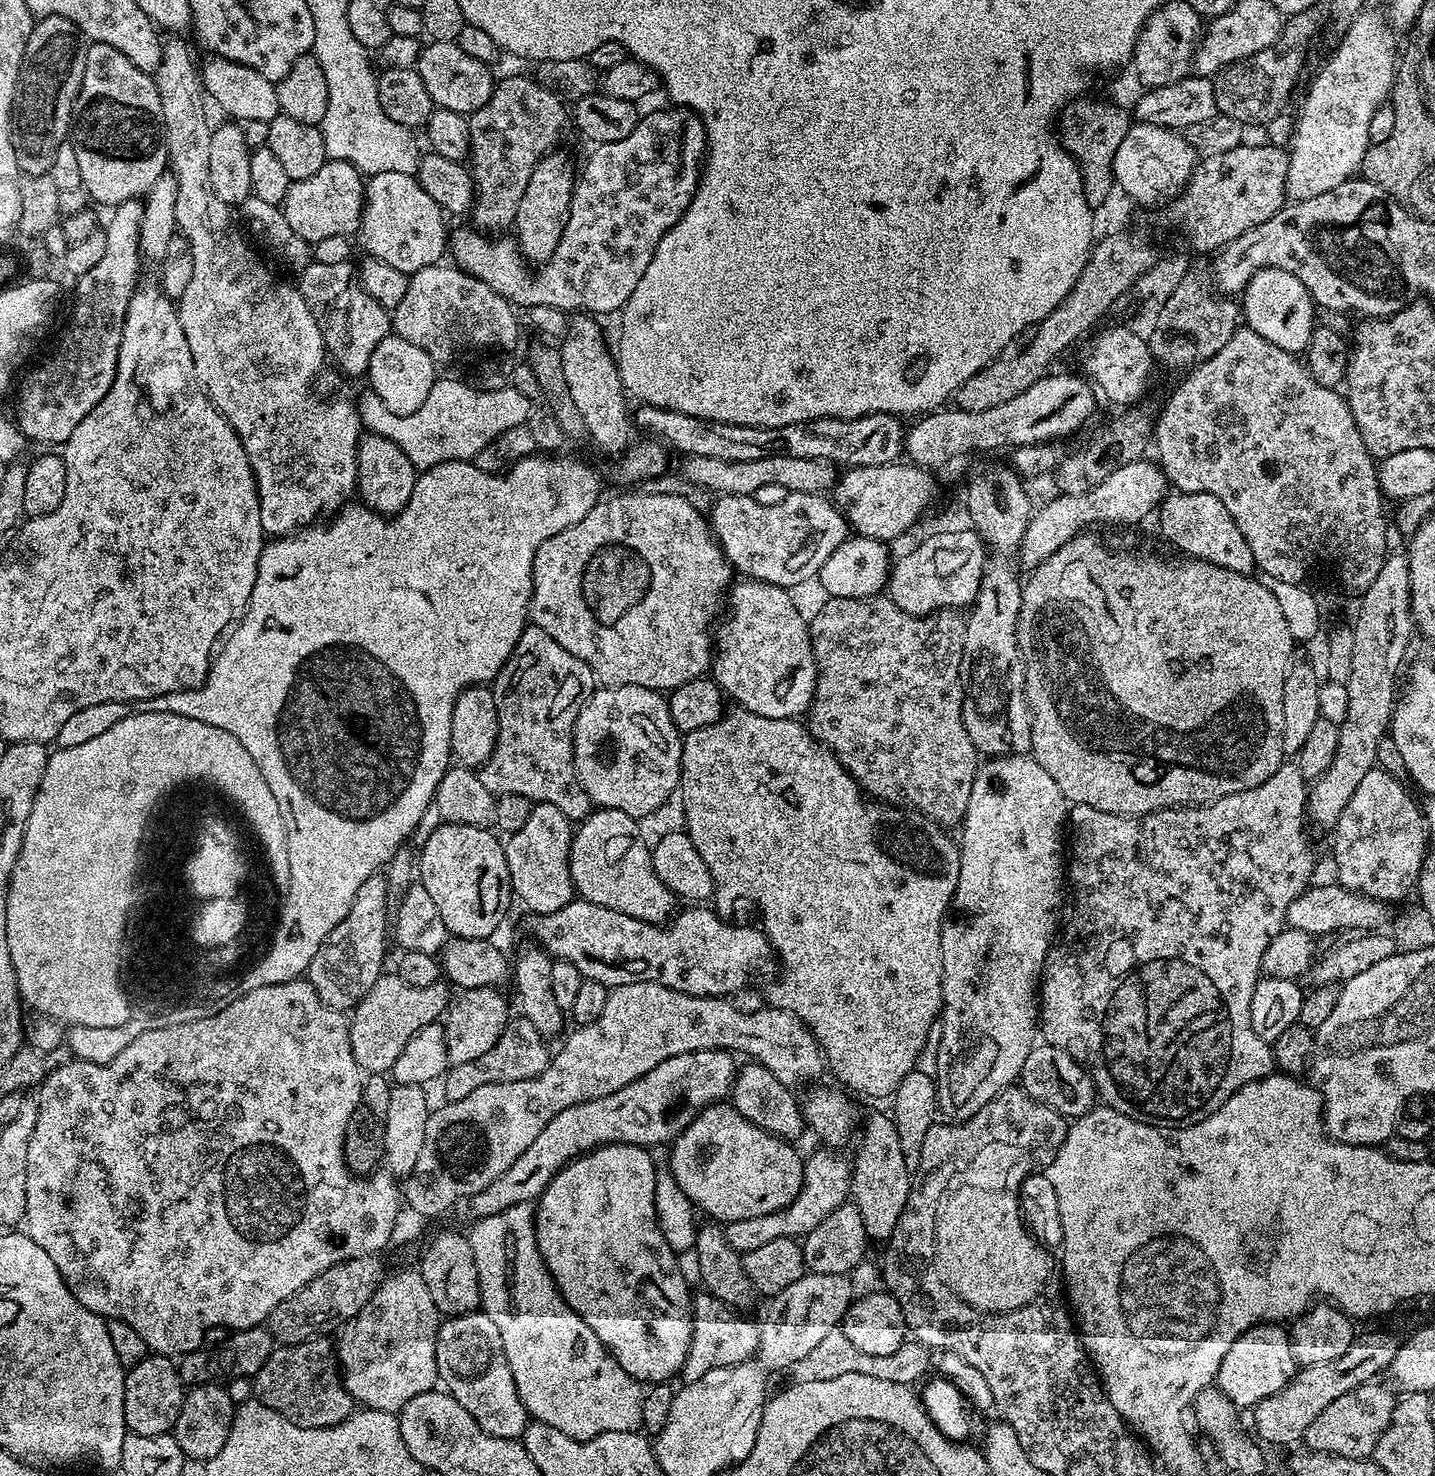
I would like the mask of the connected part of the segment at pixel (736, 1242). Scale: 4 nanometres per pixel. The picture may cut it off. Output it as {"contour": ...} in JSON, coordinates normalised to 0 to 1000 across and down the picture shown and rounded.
{"contour":[[[571,779],[566,784],[560,786],[560,800],[557,804],[557,808],[545,820],[539,822],[531,822],[528,825],[514,825],[508,827],[504,830],[506,836],[506,841],[514,849],[528,847],[533,841],[539,841],[539,839],[551,839],[551,840],[560,839],[563,837],[578,820],[584,820],[592,810],[594,804],[594,793],[592,787],[582,783],[582,780]]]}

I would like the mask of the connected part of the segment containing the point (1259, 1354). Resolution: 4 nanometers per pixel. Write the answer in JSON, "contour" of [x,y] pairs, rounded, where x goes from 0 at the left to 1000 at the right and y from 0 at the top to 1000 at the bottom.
{"contour":[[[891,896],[875,897],[871,901],[866,902],[860,909],[860,912],[857,912],[857,915],[854,915],[854,920],[852,920],[852,925],[849,927],[846,938],[852,944],[854,944],[854,947],[857,947],[857,950],[860,950],[863,955],[872,955],[877,950],[879,950],[879,947],[891,944],[891,942],[895,940],[903,933],[904,929],[905,925],[902,920],[898,900]]]}

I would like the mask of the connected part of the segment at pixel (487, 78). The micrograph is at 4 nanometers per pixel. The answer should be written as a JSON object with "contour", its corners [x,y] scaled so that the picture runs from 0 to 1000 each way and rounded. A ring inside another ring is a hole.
{"contour":[[[302,27],[296,29],[293,32],[289,47],[294,53],[302,71],[305,73],[328,77],[339,72],[339,69],[343,66],[344,47],[341,44],[333,42],[333,39],[328,39],[328,37],[320,33],[317,27]]]}

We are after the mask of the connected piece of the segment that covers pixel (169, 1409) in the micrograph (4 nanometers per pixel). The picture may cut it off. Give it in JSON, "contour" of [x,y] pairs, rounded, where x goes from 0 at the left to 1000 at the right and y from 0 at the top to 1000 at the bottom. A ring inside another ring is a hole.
{"contour":[[[105,917],[86,931],[86,966],[93,972],[118,972],[124,963],[124,955],[127,955],[130,938],[125,936],[123,925],[116,919]]]}

